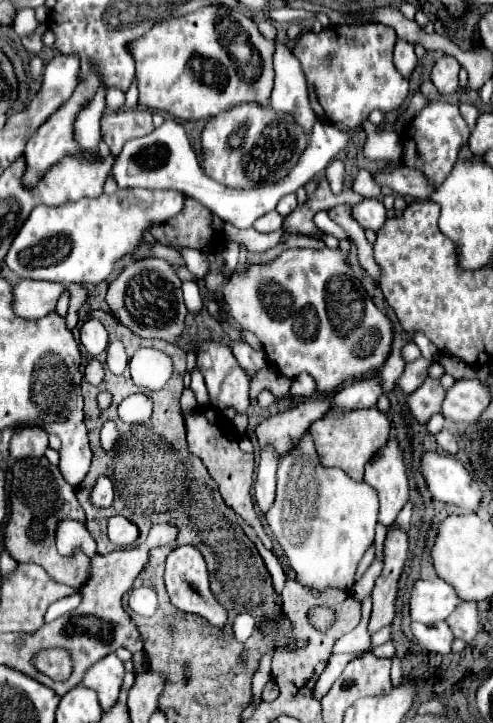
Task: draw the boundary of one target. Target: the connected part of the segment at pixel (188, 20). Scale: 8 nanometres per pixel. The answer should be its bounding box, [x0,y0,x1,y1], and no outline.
[129,5,275,121]

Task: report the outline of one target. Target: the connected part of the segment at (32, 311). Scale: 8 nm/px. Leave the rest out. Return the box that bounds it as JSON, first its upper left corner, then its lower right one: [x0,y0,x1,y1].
[15,279,69,319]

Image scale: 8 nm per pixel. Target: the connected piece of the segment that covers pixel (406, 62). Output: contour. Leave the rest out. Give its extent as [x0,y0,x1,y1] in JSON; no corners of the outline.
[395,39,417,77]

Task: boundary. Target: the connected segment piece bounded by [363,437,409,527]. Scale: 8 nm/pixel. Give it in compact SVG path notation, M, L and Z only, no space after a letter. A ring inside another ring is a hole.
M391 437L385 449L381 449L373 461L365 467L365 483L377 491L379 497L379 523L389 527L399 511L409 501L409 487L403 457L397 441Z

